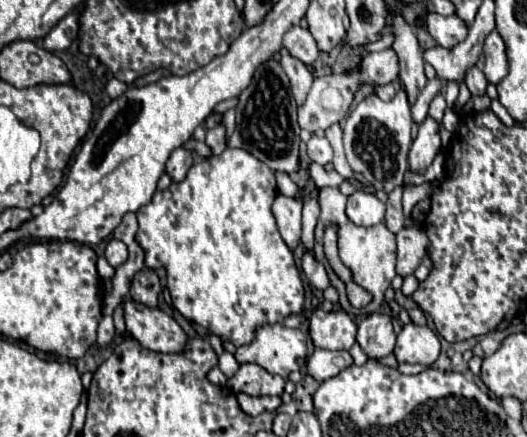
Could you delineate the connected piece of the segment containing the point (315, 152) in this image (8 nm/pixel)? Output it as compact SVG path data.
M311 136L311 140L307 142L307 154L313 162L325 166L327 162L333 160L333 150L331 144L327 142L327 138L319 138L319 136Z

